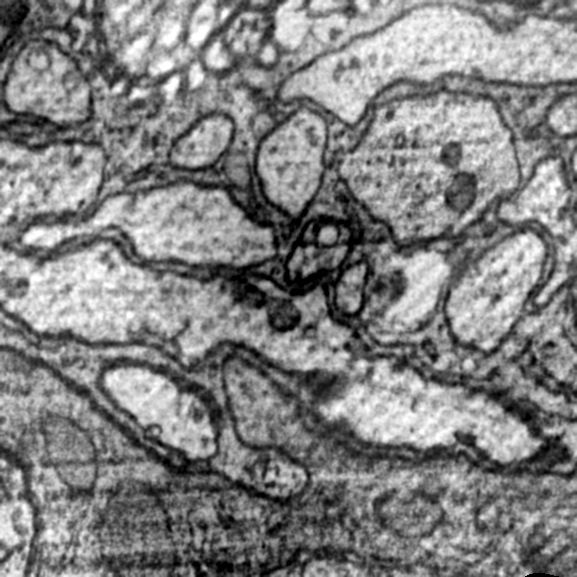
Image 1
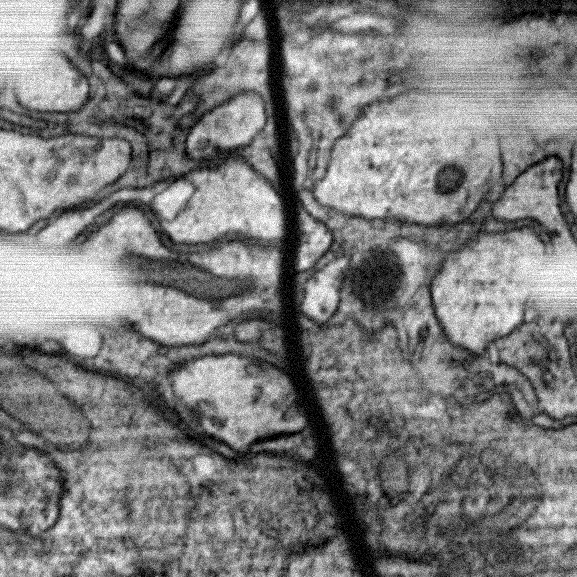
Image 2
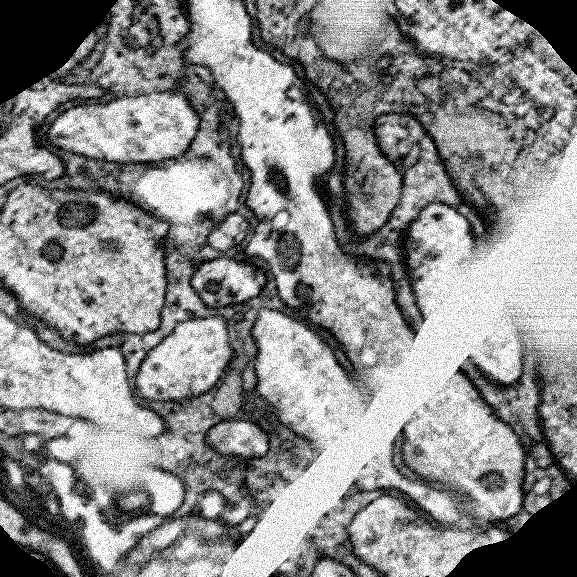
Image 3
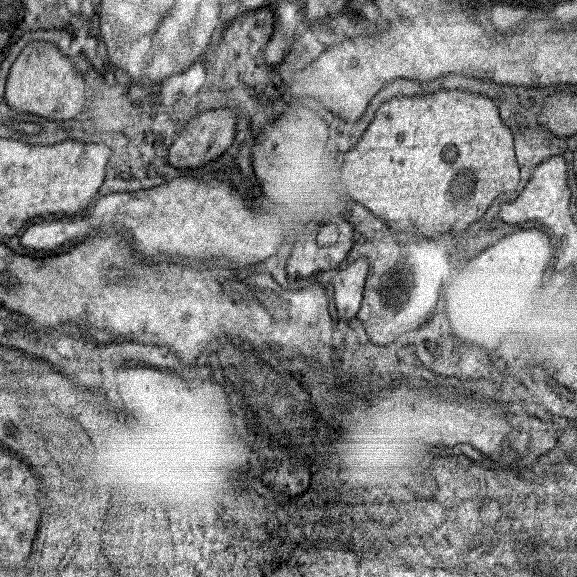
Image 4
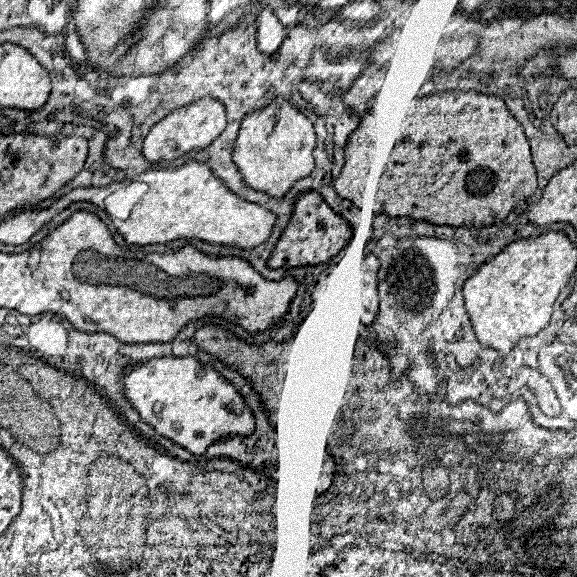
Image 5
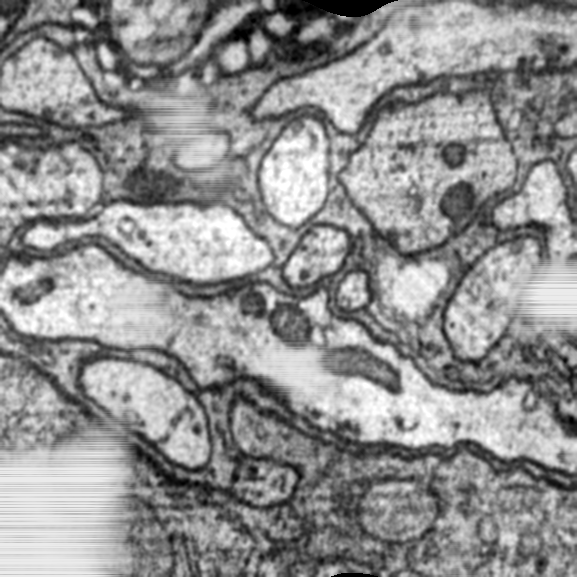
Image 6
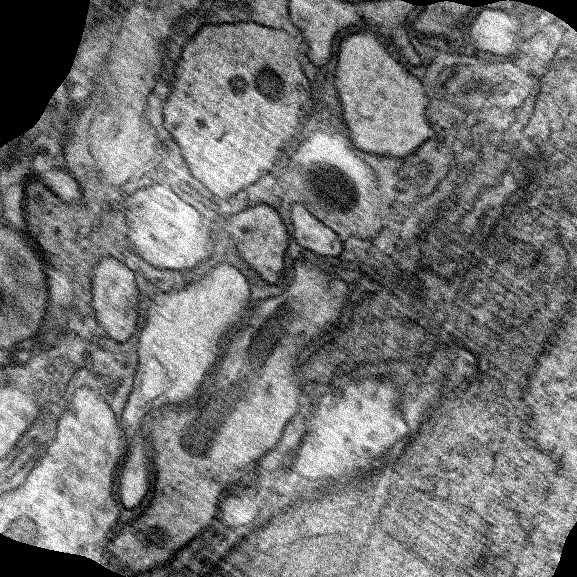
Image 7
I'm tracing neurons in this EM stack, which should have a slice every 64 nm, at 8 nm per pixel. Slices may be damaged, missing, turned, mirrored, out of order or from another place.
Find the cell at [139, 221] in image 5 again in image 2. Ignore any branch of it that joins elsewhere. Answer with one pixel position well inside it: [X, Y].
[230, 198]

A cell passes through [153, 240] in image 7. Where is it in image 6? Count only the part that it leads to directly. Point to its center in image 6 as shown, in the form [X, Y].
[293, 177]

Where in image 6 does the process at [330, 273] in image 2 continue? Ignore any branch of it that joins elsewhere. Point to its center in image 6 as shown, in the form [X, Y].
[353, 294]

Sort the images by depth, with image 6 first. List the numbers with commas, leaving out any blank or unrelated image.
6, 3, 1, 4, 7, 5, 2

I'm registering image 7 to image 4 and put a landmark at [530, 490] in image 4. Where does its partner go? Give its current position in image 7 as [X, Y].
[576, 161]

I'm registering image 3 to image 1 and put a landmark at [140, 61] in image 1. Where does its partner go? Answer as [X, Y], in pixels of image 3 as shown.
[224, 545]

